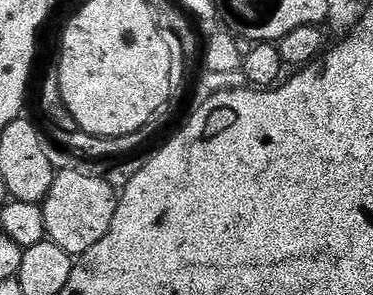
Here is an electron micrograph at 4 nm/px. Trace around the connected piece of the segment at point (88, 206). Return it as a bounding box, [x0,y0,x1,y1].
[41,169,117,256]

